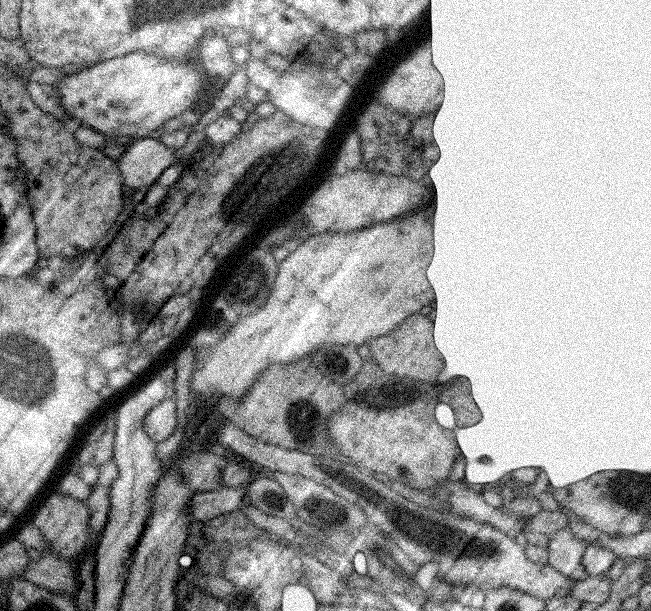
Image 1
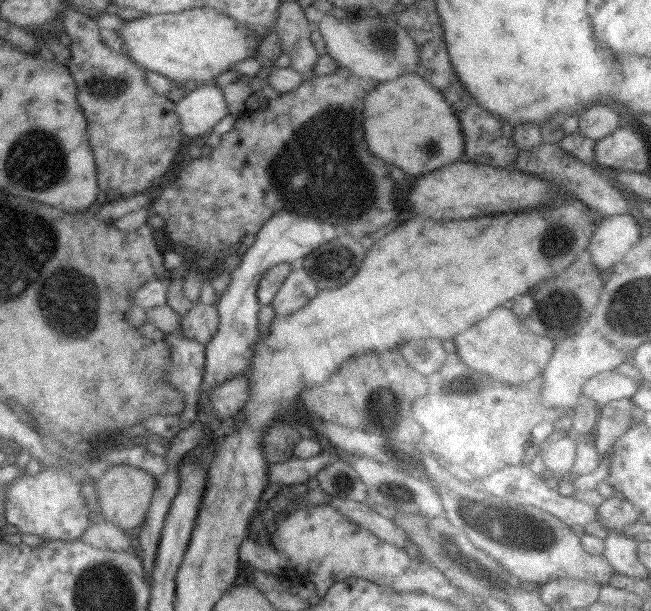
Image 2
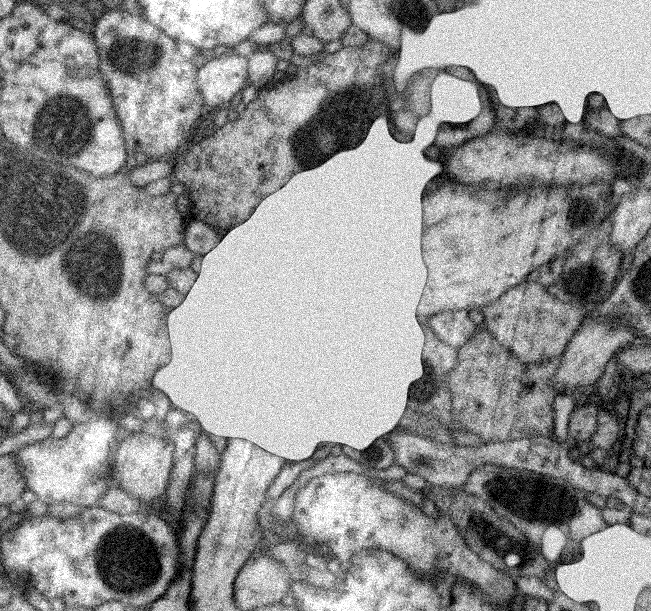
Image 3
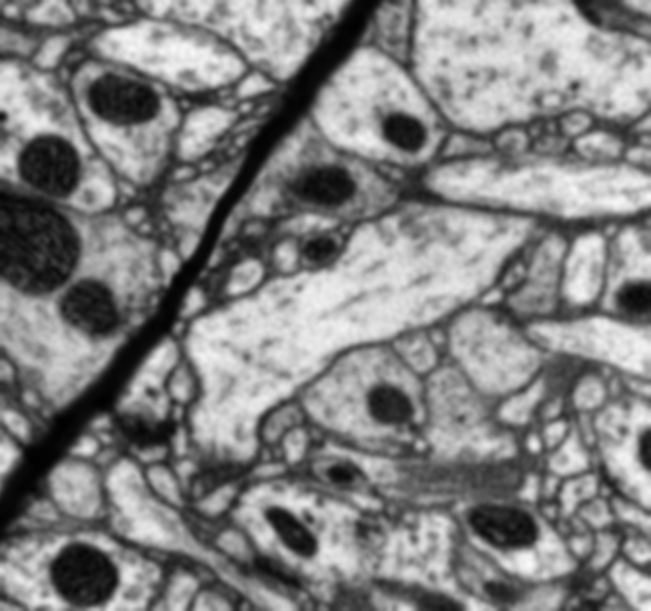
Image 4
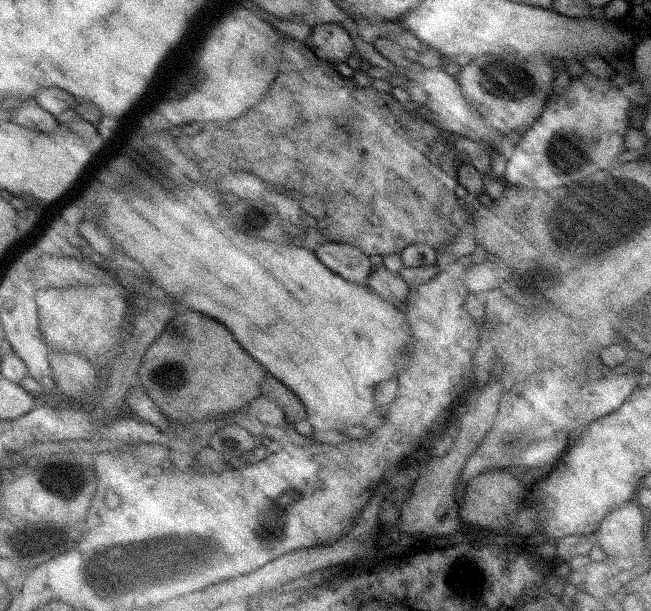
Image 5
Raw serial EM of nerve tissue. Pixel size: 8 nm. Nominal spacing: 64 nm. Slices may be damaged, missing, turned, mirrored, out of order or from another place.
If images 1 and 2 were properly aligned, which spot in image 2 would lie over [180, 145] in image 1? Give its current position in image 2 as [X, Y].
[244, 94]

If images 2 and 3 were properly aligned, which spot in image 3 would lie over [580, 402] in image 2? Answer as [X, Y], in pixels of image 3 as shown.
[604, 374]

